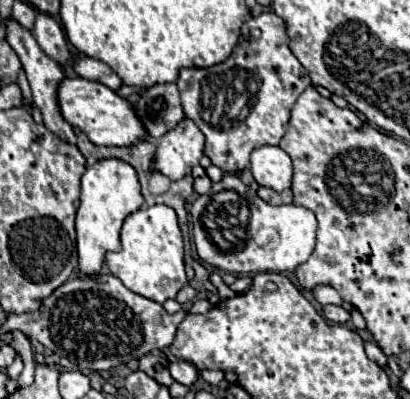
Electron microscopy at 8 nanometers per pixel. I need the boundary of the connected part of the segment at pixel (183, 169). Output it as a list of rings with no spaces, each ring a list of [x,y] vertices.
[[[184,118],[174,130],[166,132],[160,138],[152,170],[170,176],[172,180],[180,180],[182,176],[190,174],[202,156],[204,134],[192,120]]]

